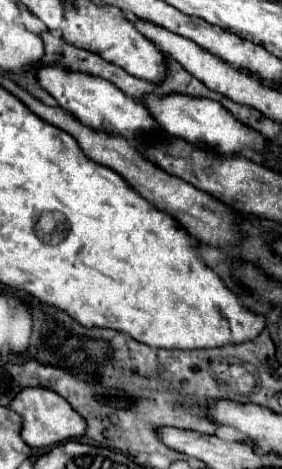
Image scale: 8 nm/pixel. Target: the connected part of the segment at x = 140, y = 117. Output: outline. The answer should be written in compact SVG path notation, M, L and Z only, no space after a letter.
M50 65L42 67L38 71L40 85L58 101L58 105L72 115L86 127L92 127L94 131L104 131L108 135L120 135L126 139L134 139L132 133L150 133L150 135L162 135L162 129L158 127L158 121L154 115L136 99L128 97L124 91L120 91L116 85L102 77L92 77L86 73L72 73L66 71L62 65Z

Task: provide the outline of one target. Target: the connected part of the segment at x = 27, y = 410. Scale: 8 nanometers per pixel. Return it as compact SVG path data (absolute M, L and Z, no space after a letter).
M26 387L22 389L10 403L10 409L22 415L22 439L30 447L52 447L54 443L62 443L70 437L80 437L86 429L84 419L52 389L44 387Z

